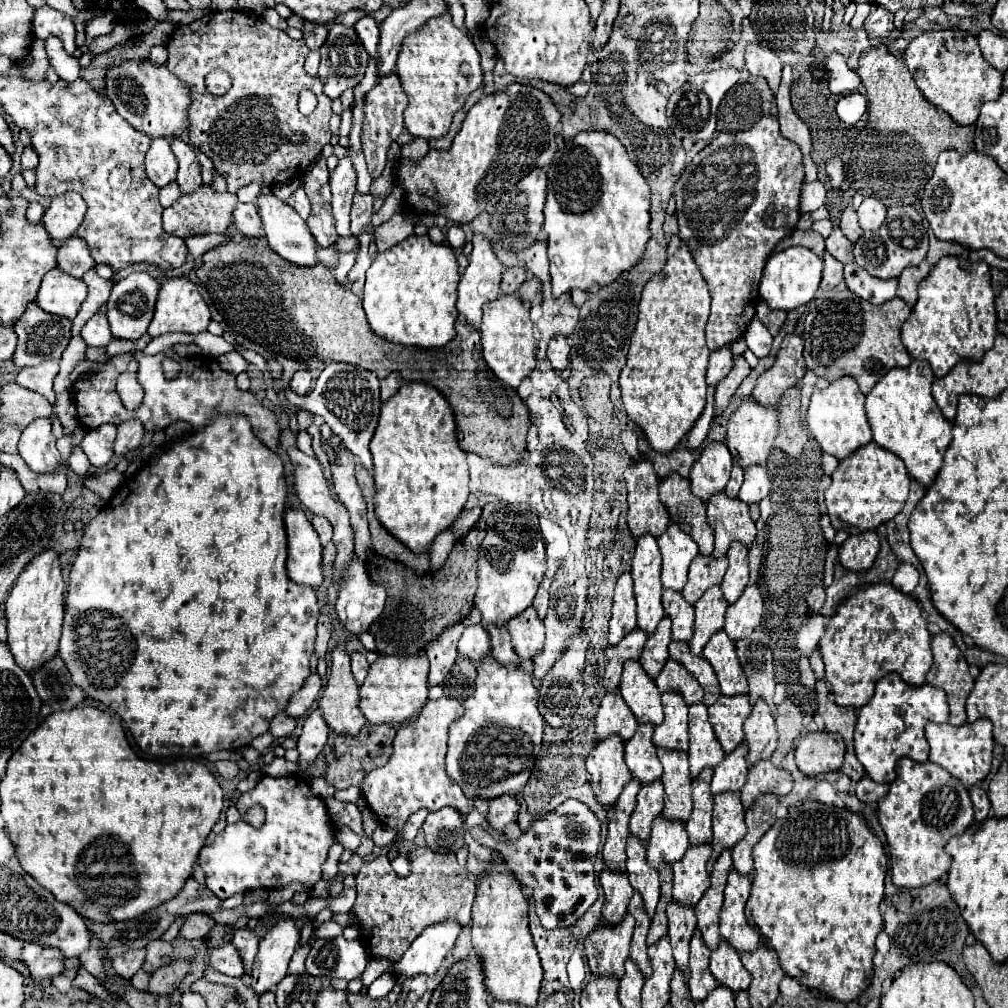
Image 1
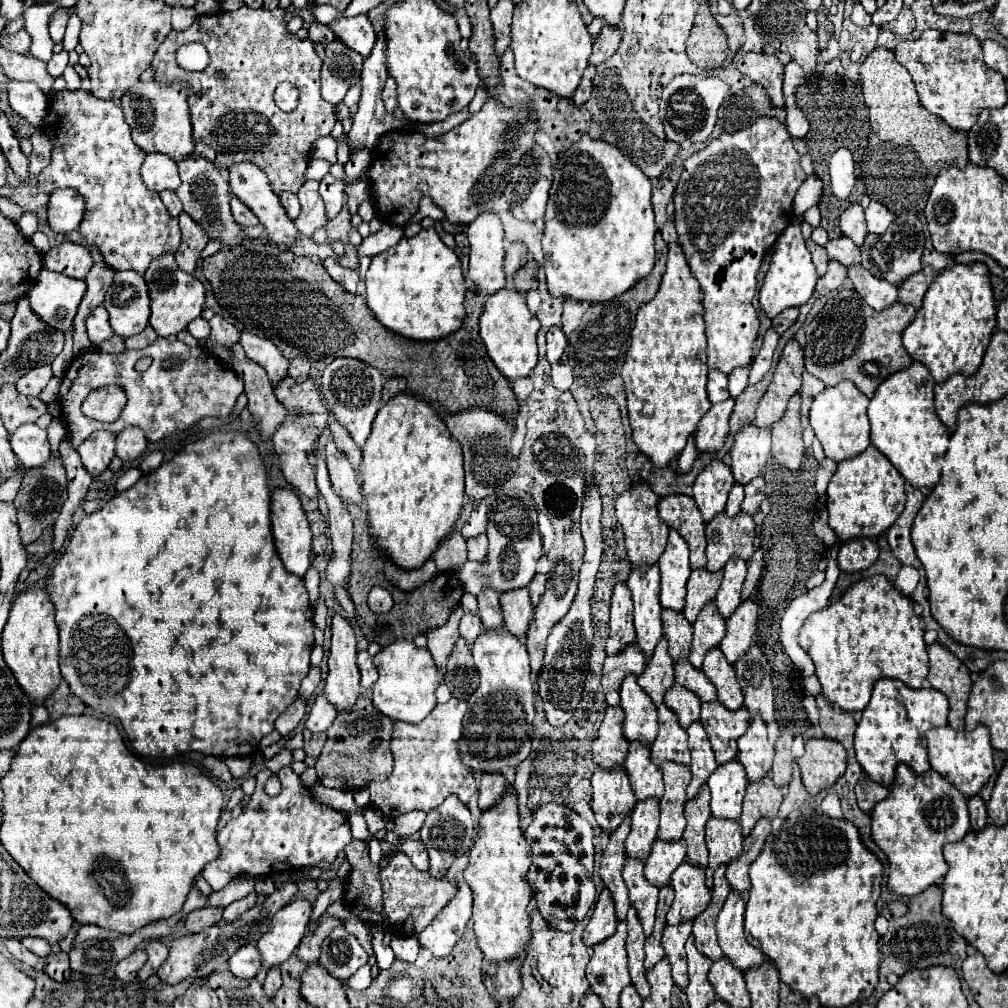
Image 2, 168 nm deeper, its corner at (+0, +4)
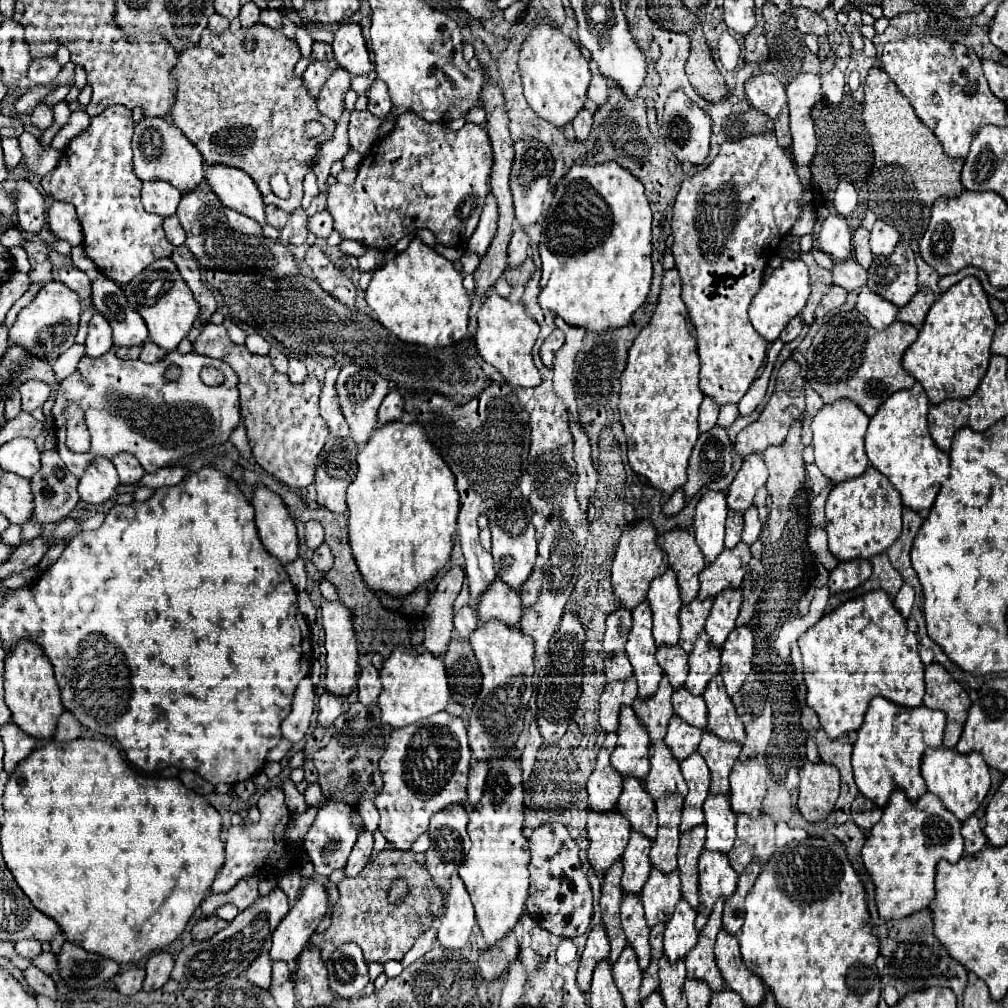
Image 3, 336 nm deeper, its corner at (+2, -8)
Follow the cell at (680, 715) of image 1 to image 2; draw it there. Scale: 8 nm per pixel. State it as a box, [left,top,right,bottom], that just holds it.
[650,703,690,765]

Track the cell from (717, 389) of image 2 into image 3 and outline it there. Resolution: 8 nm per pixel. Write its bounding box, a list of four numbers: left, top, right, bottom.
[698,397,718,433]

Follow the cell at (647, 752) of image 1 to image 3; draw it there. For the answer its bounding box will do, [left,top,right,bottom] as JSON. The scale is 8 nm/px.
[616,777,656,841]

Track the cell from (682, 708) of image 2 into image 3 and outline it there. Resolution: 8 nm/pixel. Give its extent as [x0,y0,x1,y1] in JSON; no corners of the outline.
[664,717,702,761]

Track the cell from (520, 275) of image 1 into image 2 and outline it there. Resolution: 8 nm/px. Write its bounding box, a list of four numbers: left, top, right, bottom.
[504,243,528,279]

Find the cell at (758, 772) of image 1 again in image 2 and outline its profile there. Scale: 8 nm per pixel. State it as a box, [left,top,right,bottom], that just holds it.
[740,775,784,835]

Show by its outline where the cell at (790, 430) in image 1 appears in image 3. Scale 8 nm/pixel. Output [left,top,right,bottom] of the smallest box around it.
[764,421,806,543]

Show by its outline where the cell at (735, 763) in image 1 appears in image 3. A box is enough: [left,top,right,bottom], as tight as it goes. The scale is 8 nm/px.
[704,797,736,853]

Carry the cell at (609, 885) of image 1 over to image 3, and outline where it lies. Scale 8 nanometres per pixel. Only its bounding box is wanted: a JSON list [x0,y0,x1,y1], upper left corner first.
[576,925,610,993]

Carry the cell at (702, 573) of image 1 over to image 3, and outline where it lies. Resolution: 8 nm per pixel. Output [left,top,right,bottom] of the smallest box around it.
[678,599,712,653]

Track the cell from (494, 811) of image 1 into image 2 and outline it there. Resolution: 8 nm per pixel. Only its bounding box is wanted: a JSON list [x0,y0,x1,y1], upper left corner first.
[478,773,508,811]

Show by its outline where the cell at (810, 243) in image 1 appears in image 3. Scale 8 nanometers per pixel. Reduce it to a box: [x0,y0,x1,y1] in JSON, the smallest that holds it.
[802,253,832,325]

